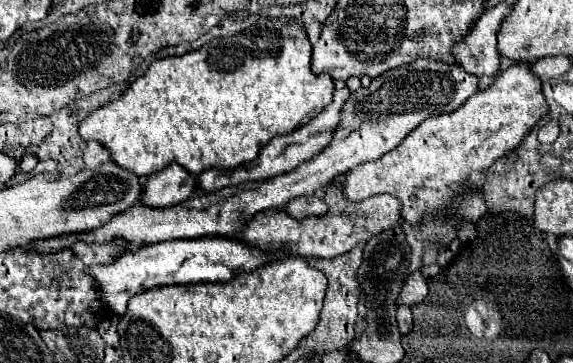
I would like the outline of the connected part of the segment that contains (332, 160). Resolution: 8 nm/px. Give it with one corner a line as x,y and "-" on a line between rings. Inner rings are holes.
415,60
407,66
387,70
379,78
371,82
369,88
359,88
345,102
345,110
341,110
341,122
333,132
333,140
325,150
293,168
291,172
279,174
261,182
241,182
237,186
227,186
215,190
213,194
195,192
181,204
167,208
151,208
145,204
131,206
125,214
117,214
111,218
101,230
93,230
89,234
73,234
65,238
49,238
37,244
39,252
57,252
63,246
69,246
73,238
83,238
89,242
105,242
115,236
123,236
133,244
157,244
165,240
177,238
201,238
201,236
237,236
247,222
263,210
283,208
289,200
297,196
311,196
317,190
329,186
337,176
349,172
351,168
381,158
391,152
401,140
417,128
423,120
439,114
447,114
457,110
469,96
479,90
479,78
461,70
459,66
435,62
435,60

